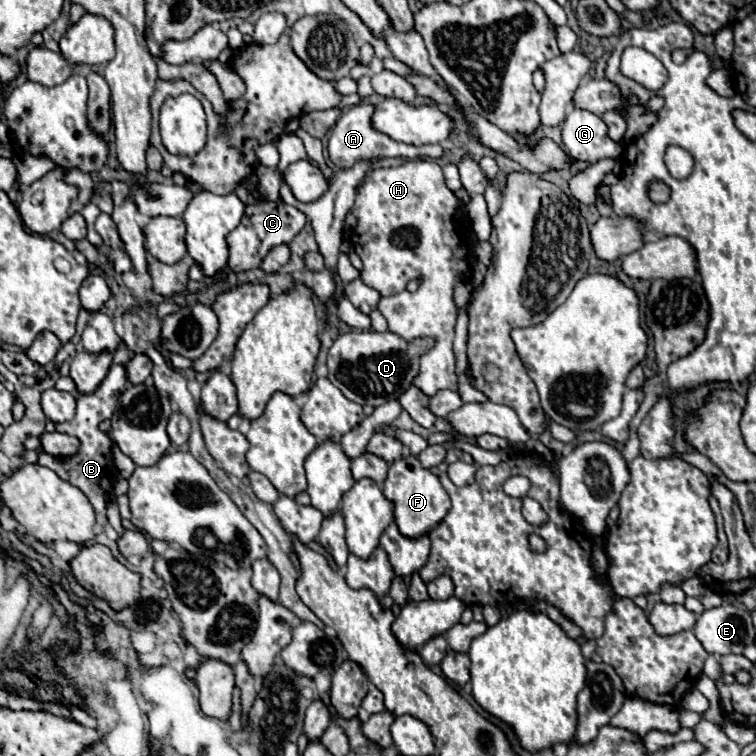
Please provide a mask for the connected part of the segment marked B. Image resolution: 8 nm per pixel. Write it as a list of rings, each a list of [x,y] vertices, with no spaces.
[[[112,364],[108,376],[106,376],[104,382],[98,386],[98,390],[92,392],[92,394],[84,394],[84,396],[78,398],[76,416],[74,416],[72,420],[68,420],[68,422],[56,424],[56,430],[58,430],[58,432],[66,432],[66,434],[76,436],[76,438],[80,440],[80,448],[78,448],[76,454],[66,456],[66,458],[56,458],[56,456],[48,456],[46,452],[40,452],[40,456],[38,456],[38,464],[40,464],[40,466],[52,468],[62,480],[78,486],[78,488],[86,494],[86,498],[88,498],[90,504],[94,506],[96,520],[100,522],[100,526],[108,524],[108,518],[106,518],[108,488],[114,484],[114,478],[116,478],[116,468],[114,468],[114,460],[112,460],[114,440],[110,438],[108,432],[100,430],[100,422],[112,418],[112,414],[114,414],[114,410],[116,410],[116,404],[118,404],[118,398],[120,398],[120,392],[124,390],[124,380],[126,380],[126,370],[124,370],[124,366]]]

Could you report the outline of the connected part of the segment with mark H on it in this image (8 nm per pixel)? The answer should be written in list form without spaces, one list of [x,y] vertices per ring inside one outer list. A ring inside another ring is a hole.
[[[417,158],[407,159],[400,166],[372,170],[358,188],[358,202],[354,204],[352,214],[358,218],[358,224],[350,236],[350,242],[352,242],[354,252],[362,258],[363,268],[360,278],[384,296],[378,304],[378,310],[388,320],[390,332],[402,336],[404,340],[414,340],[416,336],[436,338],[434,348],[426,352],[424,356],[420,356],[420,372],[414,380],[414,386],[420,388],[426,396],[434,396],[438,390],[458,390],[456,356],[452,350],[454,326],[456,326],[456,316],[458,316],[456,302],[454,302],[454,288],[456,284],[464,280],[462,262],[458,260],[460,258],[472,260],[478,238],[470,226],[470,220],[466,218],[466,210],[462,202],[446,186],[442,168],[433,160]],[[414,276],[416,280],[420,280],[418,290],[416,292],[404,290],[406,282],[414,280]]]

